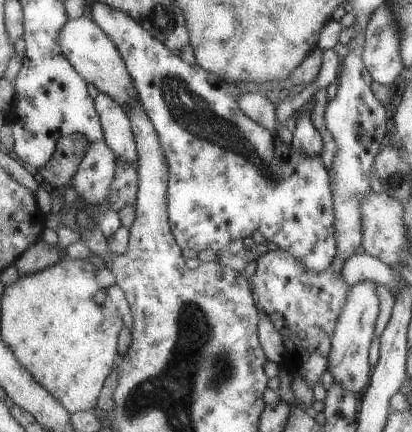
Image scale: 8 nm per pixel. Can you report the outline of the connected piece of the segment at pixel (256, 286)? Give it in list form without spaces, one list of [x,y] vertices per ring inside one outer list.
[[[283,248],[268,251],[264,256],[257,259],[256,272],[250,279],[250,286],[256,299],[256,305],[260,313],[265,313],[275,329],[281,333],[283,337],[283,344],[285,345],[285,355],[291,356],[301,355],[301,353],[317,353],[321,349],[321,359],[319,363],[311,363],[311,359],[296,359],[297,365],[305,367],[307,371],[317,371],[317,375],[302,375],[304,381],[312,388],[321,381],[321,375],[328,369],[328,357],[333,347],[333,336],[338,324],[338,319],[341,317],[345,304],[348,302],[348,293],[350,285],[345,281],[345,278],[340,273],[335,273],[333,267],[329,266],[327,269],[317,273],[311,271],[300,259],[293,257],[288,251]]]

